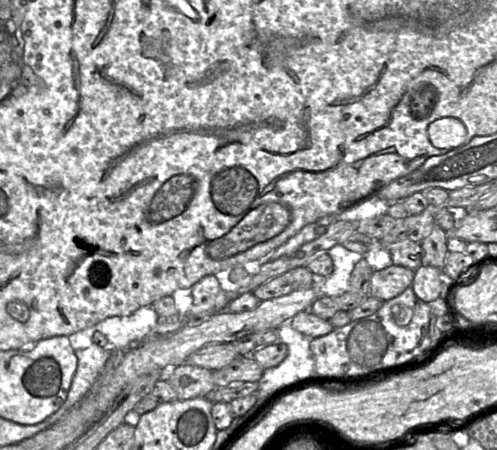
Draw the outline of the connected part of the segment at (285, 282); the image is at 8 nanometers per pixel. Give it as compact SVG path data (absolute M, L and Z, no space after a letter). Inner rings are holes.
M306 266L297 267L270 279L252 293L261 301L277 298L296 290L311 288L313 277L314 274Z

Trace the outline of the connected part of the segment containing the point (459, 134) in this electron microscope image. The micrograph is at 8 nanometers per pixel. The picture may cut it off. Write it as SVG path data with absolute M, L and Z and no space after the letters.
M440 118L428 127L430 142L439 149L451 150L465 145L466 135L467 129L458 118Z

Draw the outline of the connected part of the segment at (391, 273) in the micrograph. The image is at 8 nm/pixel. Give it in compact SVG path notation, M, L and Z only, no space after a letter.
M392 265L380 271L374 271L370 295L382 301L390 300L412 285L415 271L403 266Z

